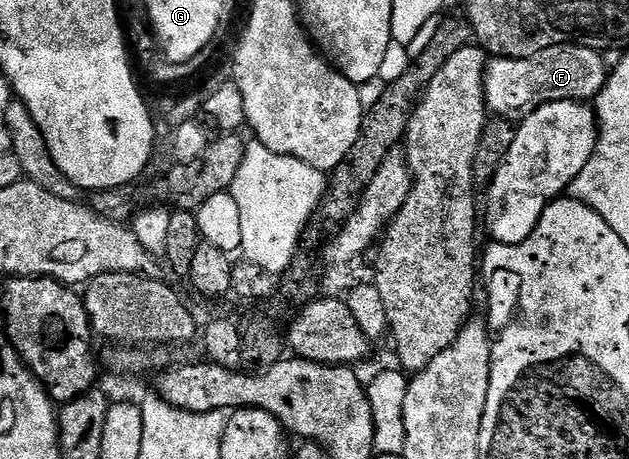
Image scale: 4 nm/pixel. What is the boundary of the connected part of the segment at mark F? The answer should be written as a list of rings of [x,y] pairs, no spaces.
[[[564,44],[556,48],[544,48],[536,56],[527,58],[494,58],[486,67],[486,108],[491,115],[507,120],[521,120],[549,102],[585,102],[597,99],[606,86],[608,65],[601,53],[587,46]]]

